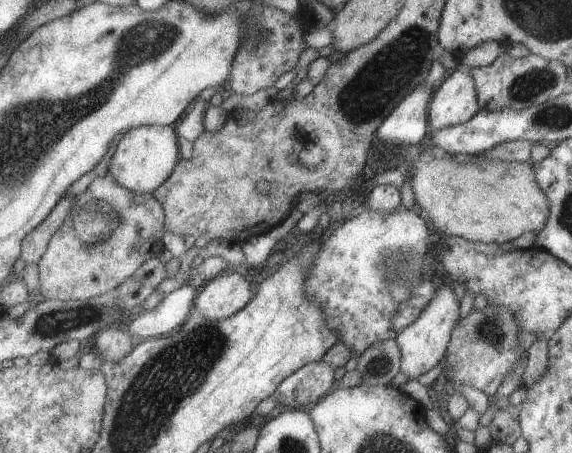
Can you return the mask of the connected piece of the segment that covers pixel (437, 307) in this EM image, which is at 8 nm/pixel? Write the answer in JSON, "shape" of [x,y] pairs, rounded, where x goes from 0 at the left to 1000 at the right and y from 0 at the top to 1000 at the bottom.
{"shape":[[[762,625],[760,642],[736,695],[724,704],[722,713],[692,733],[689,751],[701,781],[698,819],[708,832],[727,837],[771,797],[781,775],[788,728],[802,704],[802,667],[792,651],[790,631]]]}

